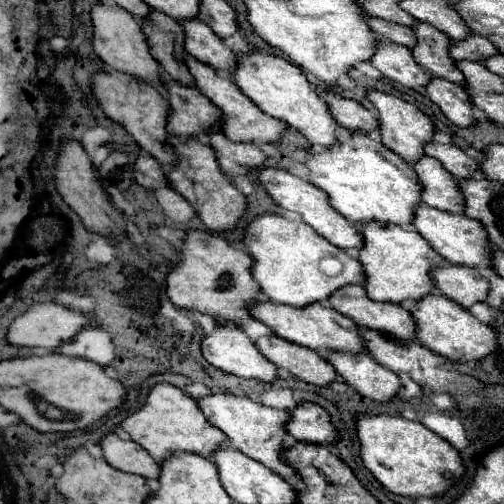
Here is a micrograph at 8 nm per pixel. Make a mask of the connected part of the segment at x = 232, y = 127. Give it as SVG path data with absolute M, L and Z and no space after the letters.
M188 53L184 55L184 61L188 61L188 71L194 77L194 85L198 87L200 93L204 93L214 105L216 109L220 109L220 113L224 113L224 129L222 133L228 135L228 139L232 141L262 141L262 143L274 143L280 139L282 131L286 129L286 123L268 117L266 113L262 113L262 109L250 101L226 75L222 77L220 73L216 73L216 69L210 69L210 65L204 65L202 61L192 59Z

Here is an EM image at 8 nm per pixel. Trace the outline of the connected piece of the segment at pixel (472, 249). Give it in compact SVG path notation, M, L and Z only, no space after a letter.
M420 205L414 209L412 227L446 261L460 263L460 265L474 265L474 267L490 267L490 263L488 263L490 261L490 245L486 239L486 231L482 229L482 225L478 221L472 221L466 215L452 215L452 213L446 213L440 209L432 209L428 205Z

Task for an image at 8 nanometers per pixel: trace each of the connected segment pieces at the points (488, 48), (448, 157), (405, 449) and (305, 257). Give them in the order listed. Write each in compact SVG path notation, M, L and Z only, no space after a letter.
M468 33L466 39L460 41L452 41L452 49L450 49L450 57L454 61L460 59L468 59L468 61L484 61L486 57L498 53L498 49L482 35L478 33Z
M428 141L424 143L424 153L430 157L436 157L444 165L444 169L448 169L448 173L452 173L452 177L456 179L466 179L478 173L476 159L468 157L456 145L442 145L436 141Z
M356 413L354 427L360 441L360 459L374 479L390 493L406 497L434 497L444 493L464 473L458 451L418 421L398 415Z
M264 213L254 217L244 227L244 239L242 239L248 255L252 257L252 279L260 285L260 293L264 293L270 301L304 307L314 301L326 301L330 293L334 293L340 285L348 283L362 283L362 267L356 259L352 259L344 249L334 247L330 241L320 237L310 225L304 225L302 221L292 221L276 213Z

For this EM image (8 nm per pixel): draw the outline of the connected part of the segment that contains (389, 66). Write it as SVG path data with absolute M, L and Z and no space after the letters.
M378 41L376 53L370 57L370 65L374 65L384 77L412 89L424 87L430 79L430 75L412 59L410 49L390 41Z

